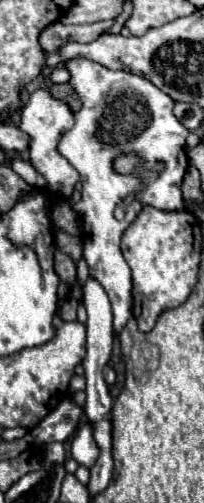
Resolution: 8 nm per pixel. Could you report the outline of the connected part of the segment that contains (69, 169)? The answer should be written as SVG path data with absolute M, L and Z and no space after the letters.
M45 88L35 90L21 112L19 128L31 136L31 142L29 142L31 164L35 166L35 170L39 174L43 174L43 178L49 184L51 194L59 196L59 198L71 198L73 186L79 182L79 172L57 152L57 140L61 138L63 132L73 128L73 124L75 124L75 116L73 116L73 110L69 108L69 104L63 100L55 100L53 94Z

